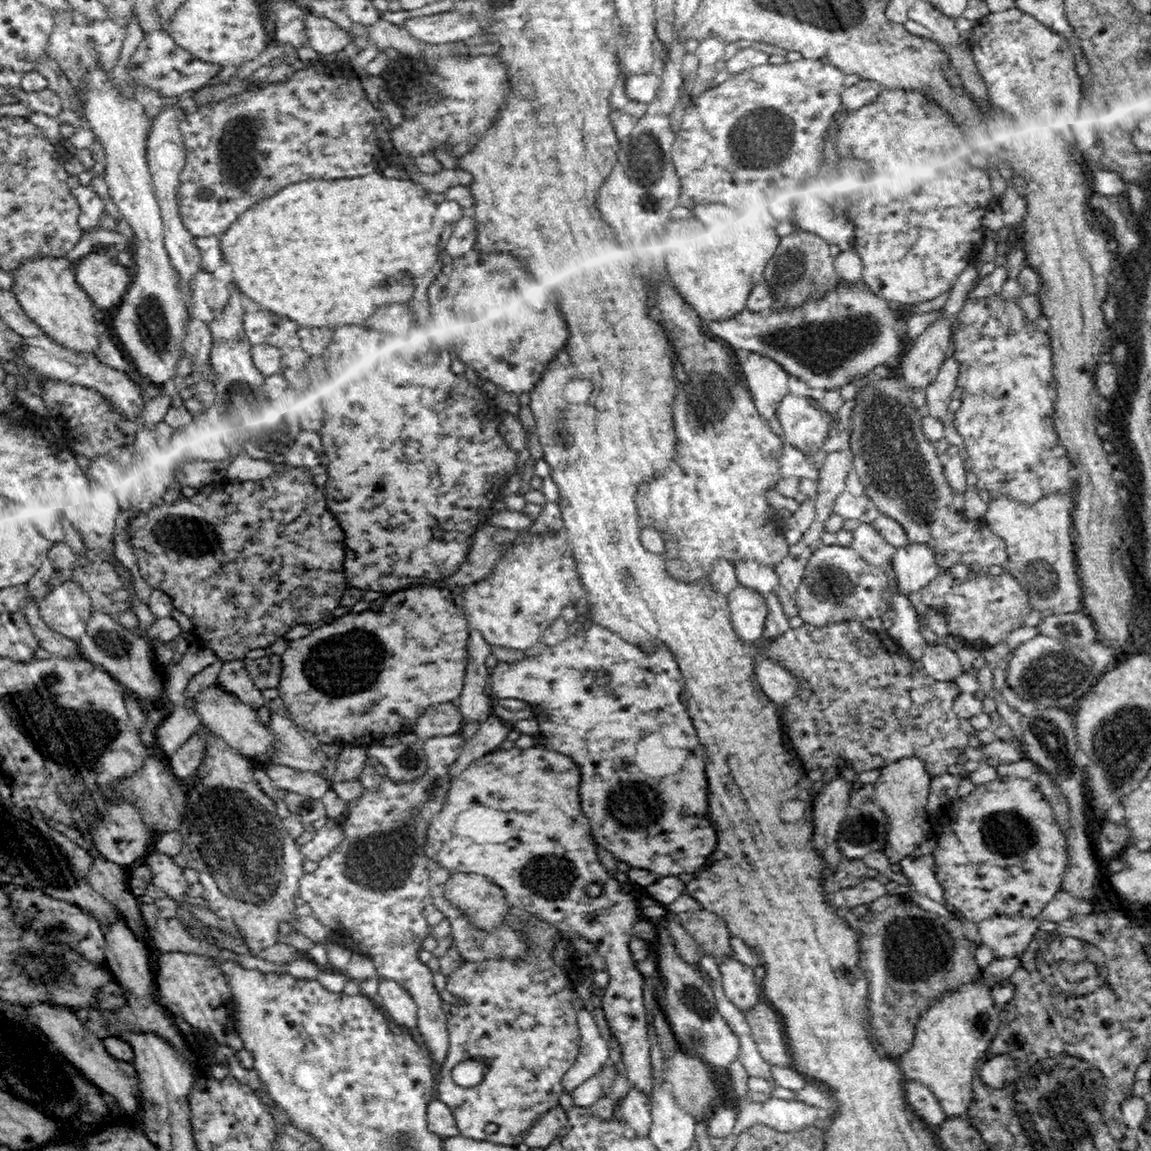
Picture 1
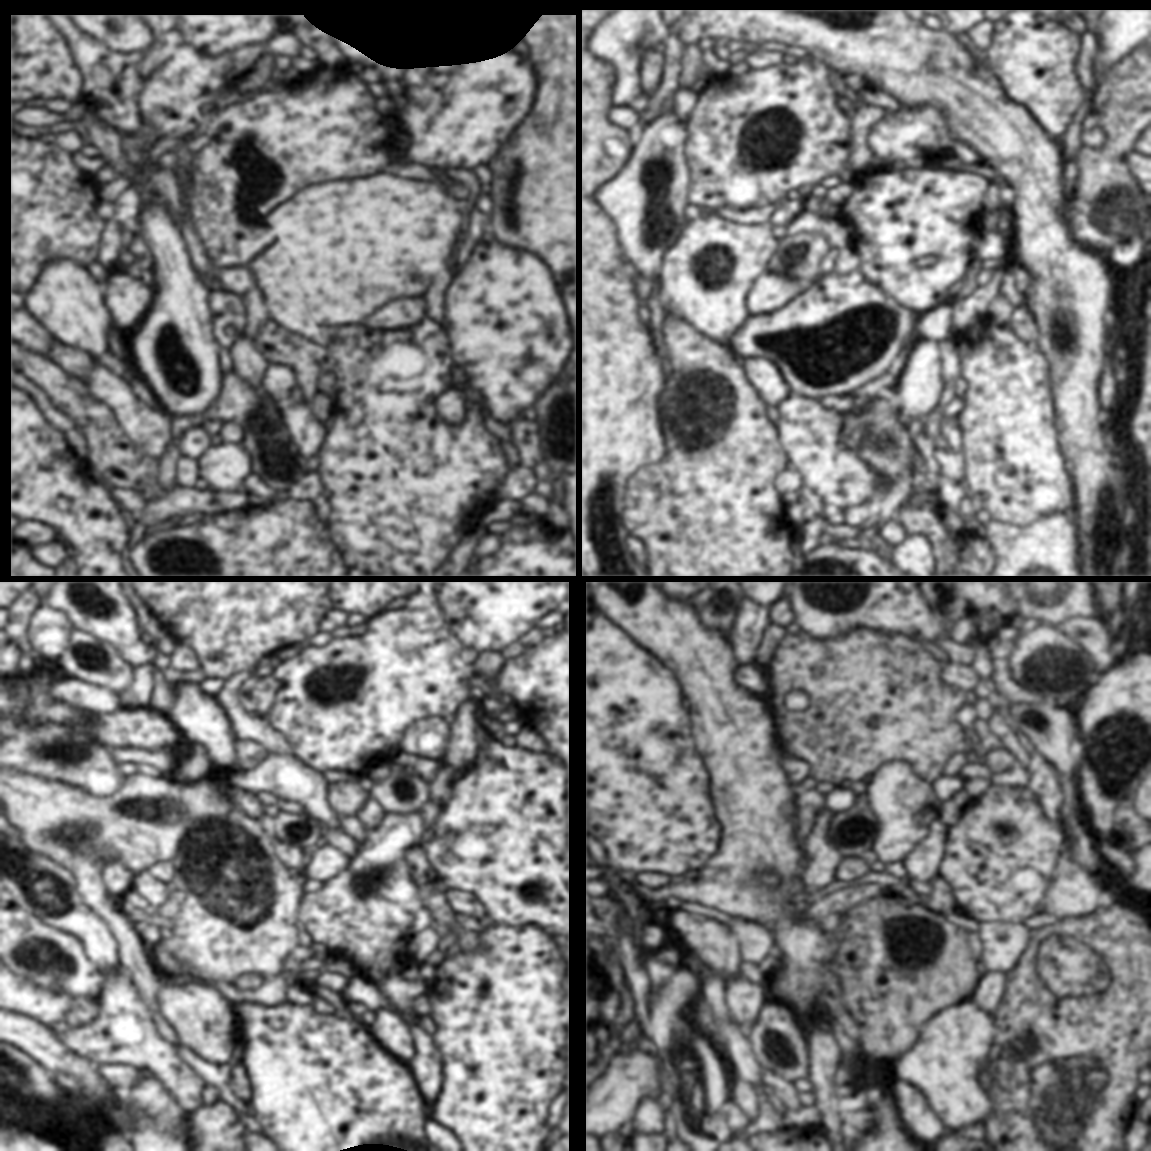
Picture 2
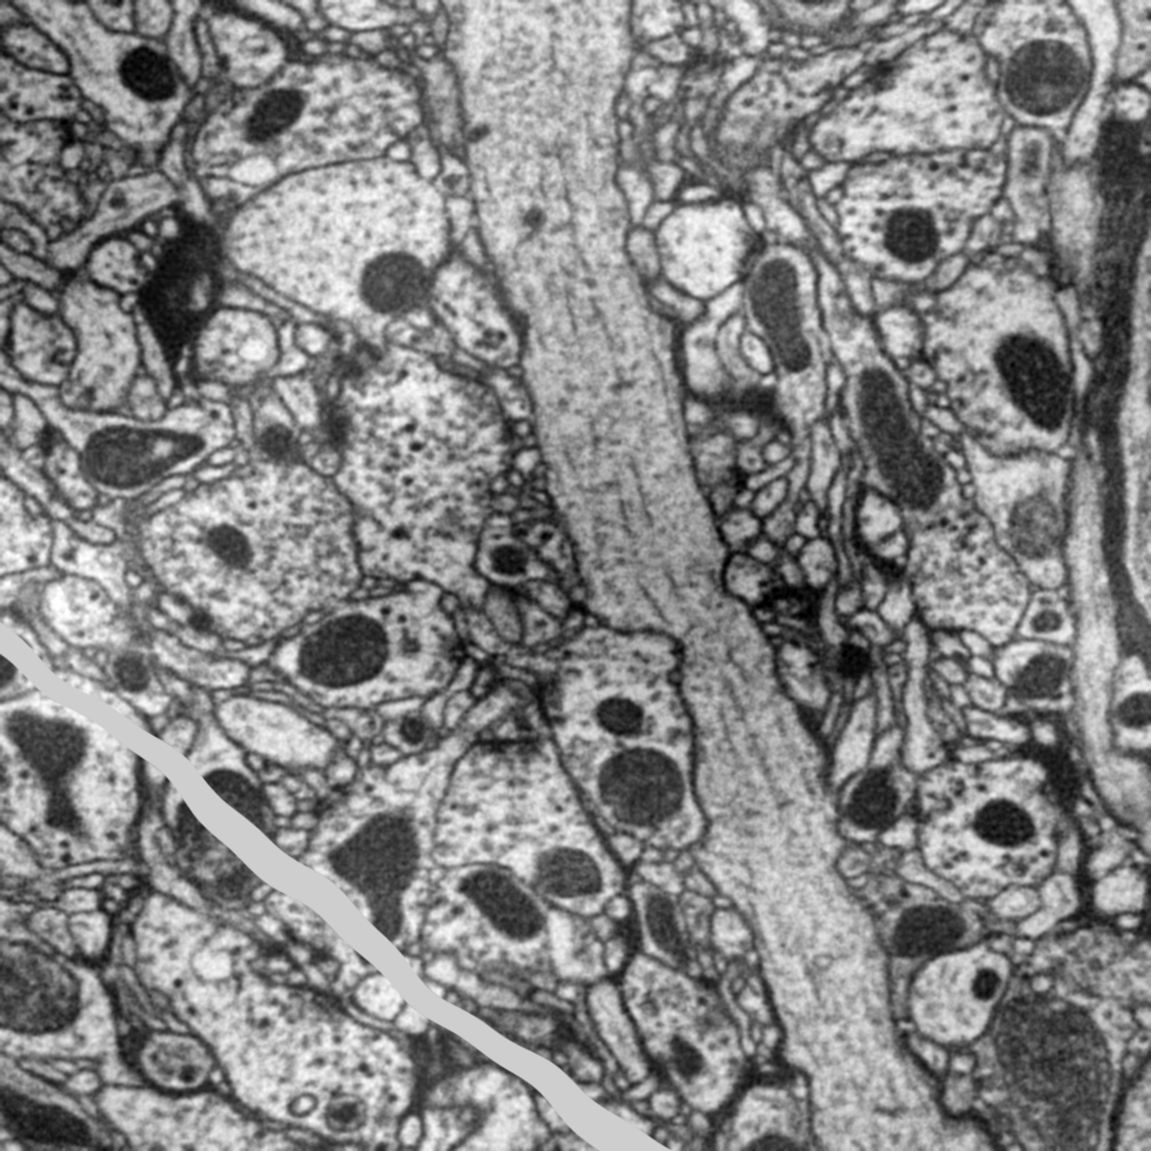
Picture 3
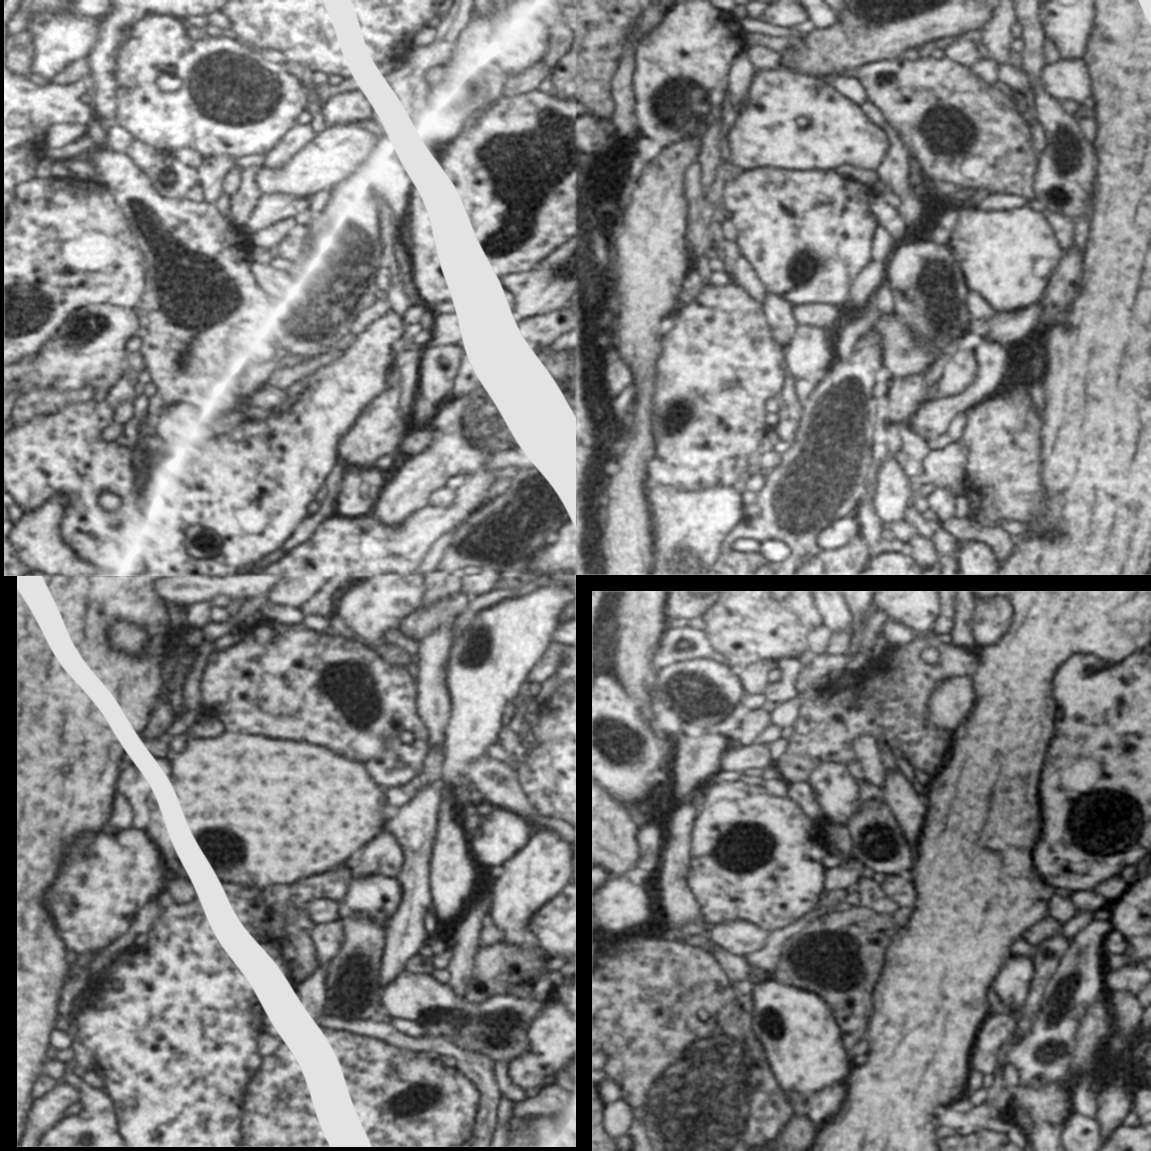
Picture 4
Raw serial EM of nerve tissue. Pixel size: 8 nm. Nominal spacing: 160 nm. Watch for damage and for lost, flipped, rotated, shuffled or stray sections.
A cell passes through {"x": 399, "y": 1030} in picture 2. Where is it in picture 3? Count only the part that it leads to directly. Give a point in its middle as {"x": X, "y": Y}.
{"x": 383, "y": 996}

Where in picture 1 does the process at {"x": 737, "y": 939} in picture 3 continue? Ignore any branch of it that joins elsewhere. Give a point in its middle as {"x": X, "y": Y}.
{"x": 738, "y": 984}

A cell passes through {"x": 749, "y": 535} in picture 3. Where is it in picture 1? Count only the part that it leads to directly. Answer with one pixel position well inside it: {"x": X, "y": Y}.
{"x": 763, "y": 579}

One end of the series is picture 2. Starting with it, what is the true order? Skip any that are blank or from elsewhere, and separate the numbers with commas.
2, 1, 4, 3

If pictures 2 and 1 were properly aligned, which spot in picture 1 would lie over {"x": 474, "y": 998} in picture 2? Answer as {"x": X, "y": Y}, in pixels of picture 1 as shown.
{"x": 483, "y": 977}

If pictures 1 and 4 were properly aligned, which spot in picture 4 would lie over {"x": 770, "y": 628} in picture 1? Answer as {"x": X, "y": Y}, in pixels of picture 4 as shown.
{"x": 967, "y": 648}

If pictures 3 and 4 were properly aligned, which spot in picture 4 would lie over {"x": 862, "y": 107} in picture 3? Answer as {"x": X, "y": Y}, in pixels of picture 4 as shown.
{"x": 856, "y": 116}

